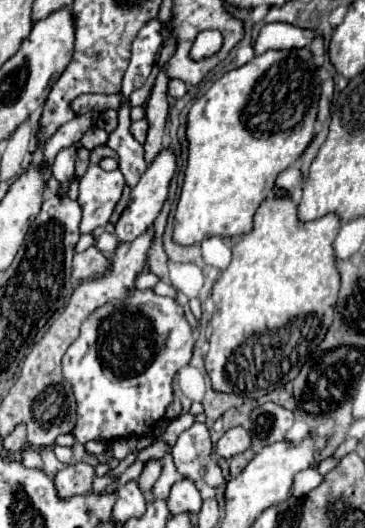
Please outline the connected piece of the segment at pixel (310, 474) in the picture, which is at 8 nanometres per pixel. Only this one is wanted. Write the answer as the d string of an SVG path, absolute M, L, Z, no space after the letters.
M315 468L301 470L301 472L297 472L295 478L293 478L293 492L291 492L291 494L297 496L297 498L303 498L309 490L317 488L321 482L323 482L323 476L321 476Z

